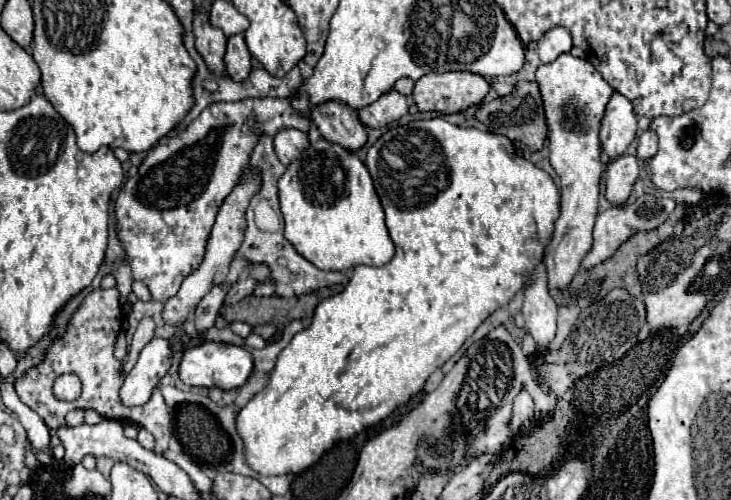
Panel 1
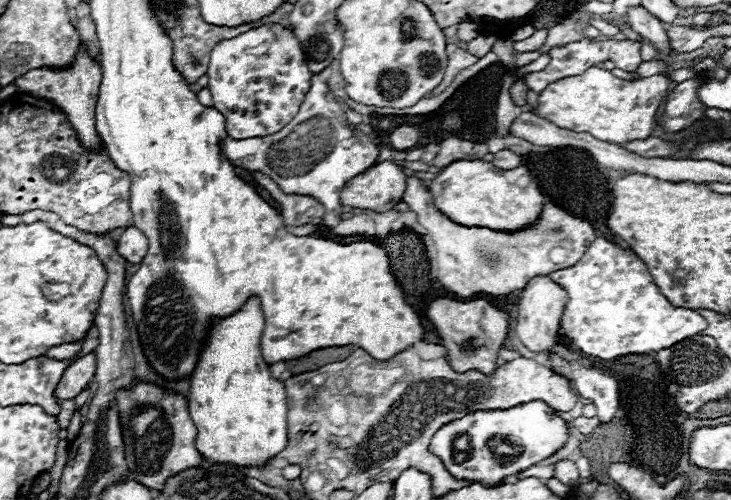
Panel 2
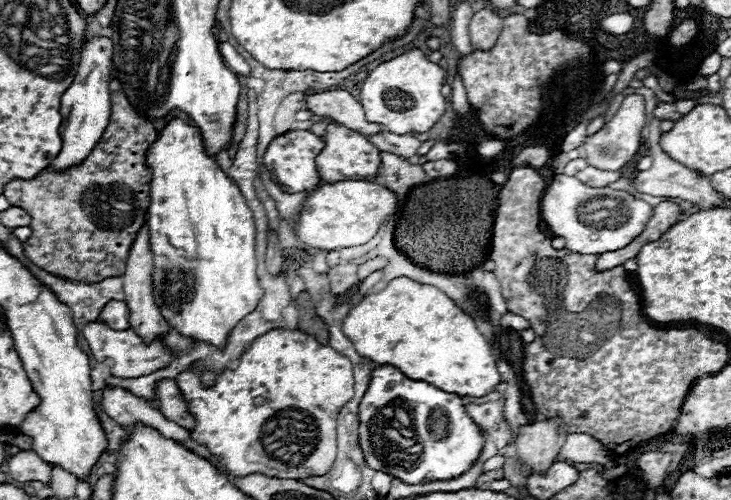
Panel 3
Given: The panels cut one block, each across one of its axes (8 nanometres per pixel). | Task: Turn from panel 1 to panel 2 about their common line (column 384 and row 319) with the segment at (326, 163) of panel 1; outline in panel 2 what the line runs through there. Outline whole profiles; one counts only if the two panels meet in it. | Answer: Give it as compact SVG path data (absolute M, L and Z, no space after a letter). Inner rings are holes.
M250 298L240 312L214 324L190 380L188 412L198 430L196 448L214 464L266 466L288 444L286 390L270 374L260 354L264 314L258 298Z

